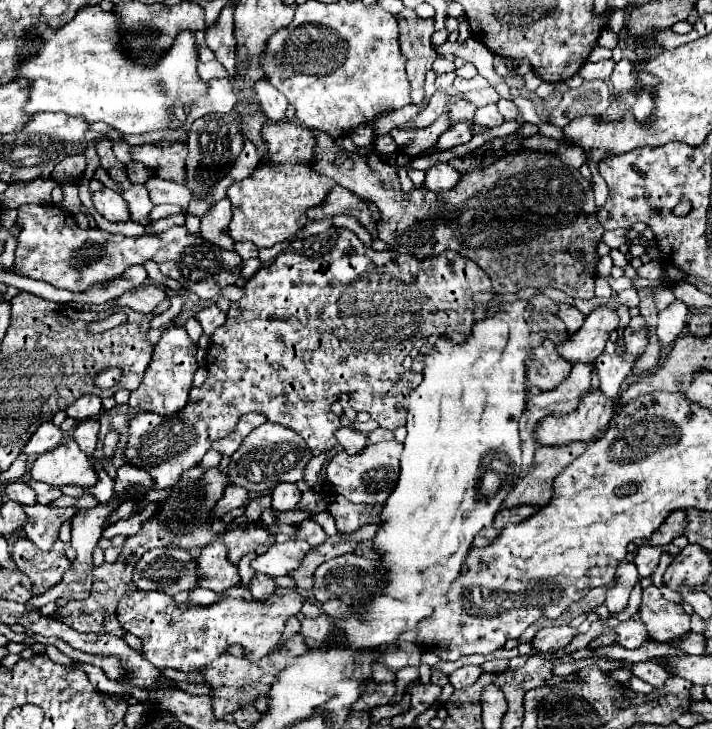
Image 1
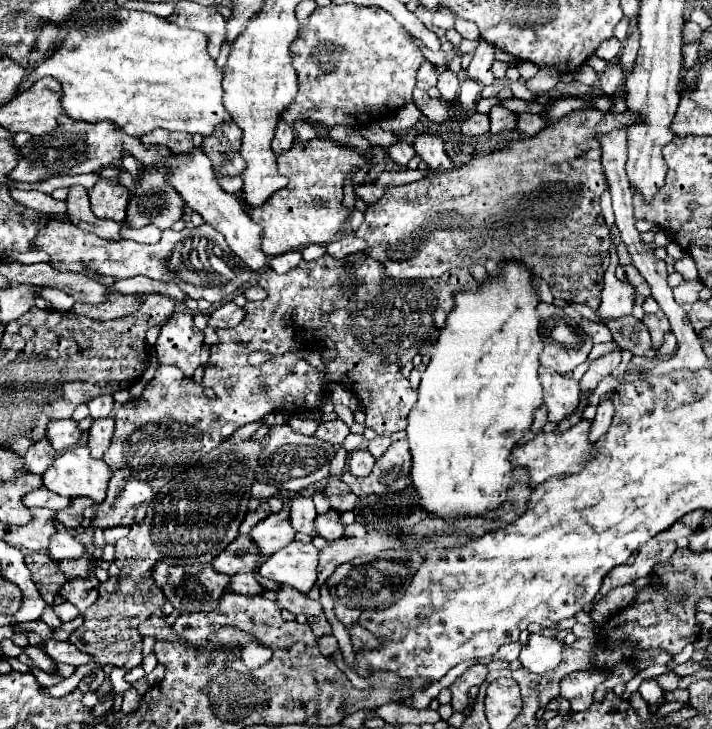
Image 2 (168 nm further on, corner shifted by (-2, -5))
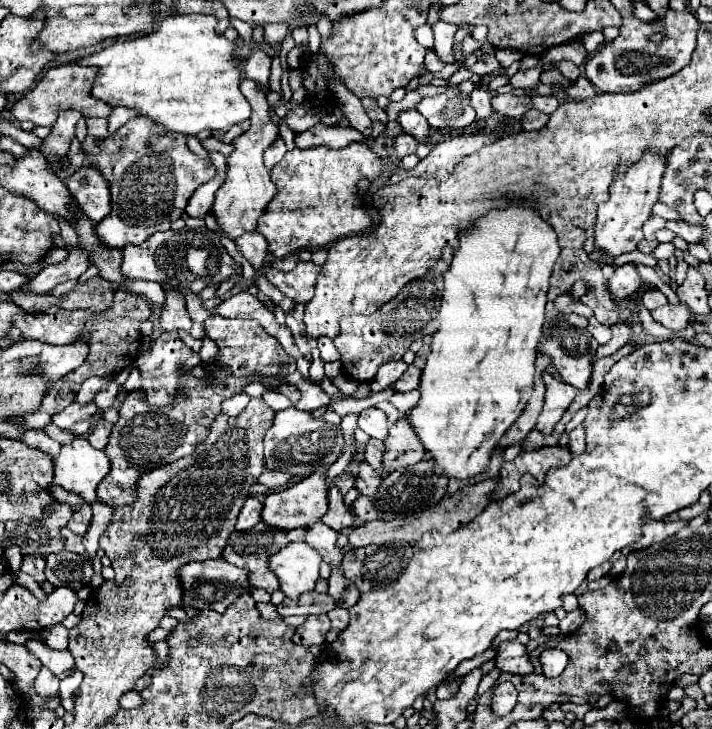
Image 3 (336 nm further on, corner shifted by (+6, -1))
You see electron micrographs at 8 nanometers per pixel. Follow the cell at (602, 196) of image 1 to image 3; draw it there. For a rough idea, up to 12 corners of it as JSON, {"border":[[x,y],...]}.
{"border":[[632,264],[618,266],[606,288],[620,306],[640,288]]}

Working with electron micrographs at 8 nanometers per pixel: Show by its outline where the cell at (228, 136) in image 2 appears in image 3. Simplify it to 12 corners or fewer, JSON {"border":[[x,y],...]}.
{"border":[[248,122],[232,126],[226,134],[216,134],[220,142],[232,142],[248,130]]}

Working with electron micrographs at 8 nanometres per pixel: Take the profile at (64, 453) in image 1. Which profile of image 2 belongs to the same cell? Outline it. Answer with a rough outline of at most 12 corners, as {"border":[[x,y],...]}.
{"border":[[88,446],[60,454],[44,486],[100,504],[112,470]]}

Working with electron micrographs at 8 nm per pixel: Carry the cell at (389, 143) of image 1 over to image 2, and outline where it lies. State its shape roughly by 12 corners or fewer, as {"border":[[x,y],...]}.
{"border":[[398,140],[388,148],[388,156],[406,166],[414,158],[414,146]]}

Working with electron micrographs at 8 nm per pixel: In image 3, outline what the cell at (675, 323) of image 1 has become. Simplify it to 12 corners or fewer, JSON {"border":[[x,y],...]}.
{"border":[[584,424],[570,432],[570,450],[574,456],[586,448]]}

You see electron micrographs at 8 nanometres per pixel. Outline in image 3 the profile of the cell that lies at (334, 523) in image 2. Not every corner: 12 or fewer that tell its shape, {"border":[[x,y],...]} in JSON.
{"border":[[336,486],[328,488],[328,514],[322,522],[336,532],[352,526]]}

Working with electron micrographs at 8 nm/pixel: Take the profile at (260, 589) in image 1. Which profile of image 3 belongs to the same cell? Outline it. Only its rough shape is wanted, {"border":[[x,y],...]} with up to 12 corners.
{"border":[[302,594],[278,604],[282,616],[326,614],[336,608],[328,594]]}

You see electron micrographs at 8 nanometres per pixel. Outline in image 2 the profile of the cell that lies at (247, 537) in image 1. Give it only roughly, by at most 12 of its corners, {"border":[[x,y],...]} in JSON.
{"border":[[282,498],[280,514],[258,522],[250,536],[264,554],[290,544],[296,536],[288,502]]}

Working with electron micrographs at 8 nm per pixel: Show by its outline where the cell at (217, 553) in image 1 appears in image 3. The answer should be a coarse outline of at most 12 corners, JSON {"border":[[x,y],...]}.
{"border":[[258,522],[232,532],[222,558],[246,568],[252,588],[274,592],[278,578],[266,568],[286,534]]}

